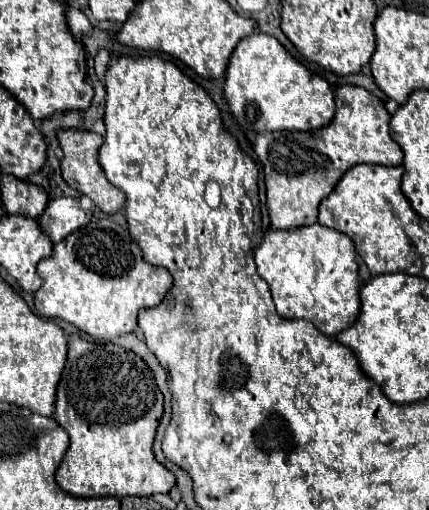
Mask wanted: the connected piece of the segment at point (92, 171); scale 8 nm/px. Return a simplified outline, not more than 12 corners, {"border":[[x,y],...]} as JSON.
{"border":[[57,130],[61,176],[105,214],[125,204],[97,162],[103,138]]}

